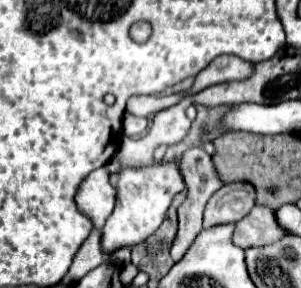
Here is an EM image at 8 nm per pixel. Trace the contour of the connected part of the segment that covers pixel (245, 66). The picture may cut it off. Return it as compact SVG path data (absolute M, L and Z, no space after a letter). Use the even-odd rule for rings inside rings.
M220 55L206 69L202 69L196 75L196 81L188 93L194 95L194 93L198 93L210 85L246 79L248 75L252 75L252 69L254 69L254 63L250 63L250 61L244 61L236 55Z

